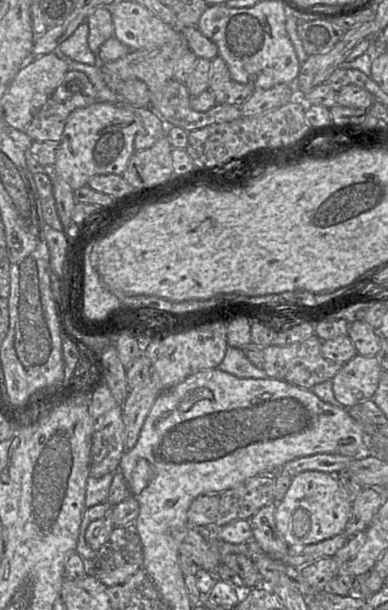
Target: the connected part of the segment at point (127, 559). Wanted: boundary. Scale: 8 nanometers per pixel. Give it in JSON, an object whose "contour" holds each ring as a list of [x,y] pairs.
{"contour":[[[134,524],[115,527],[108,540],[97,550],[92,563],[87,563],[87,575],[92,575],[106,586],[125,583],[133,574],[142,568],[143,547]]]}

